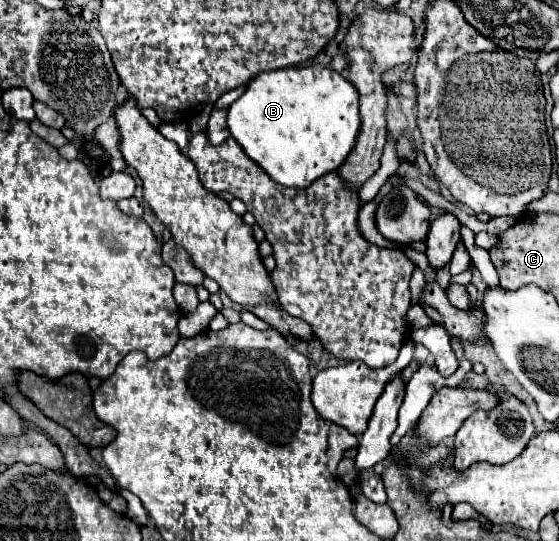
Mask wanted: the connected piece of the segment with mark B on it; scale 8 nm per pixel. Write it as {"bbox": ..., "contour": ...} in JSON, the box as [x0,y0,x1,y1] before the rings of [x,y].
{"bbox":[226,65,360,189],"contour":[[[318,65],[318,77],[312,67],[274,69],[272,73],[260,73],[260,77],[254,77],[246,85],[242,97],[238,97],[228,107],[226,125],[236,143],[244,149],[244,153],[256,165],[260,165],[272,181],[284,187],[302,189],[308,187],[314,179],[338,169],[354,147],[360,129],[358,91],[340,73],[330,71],[322,65]]]}

